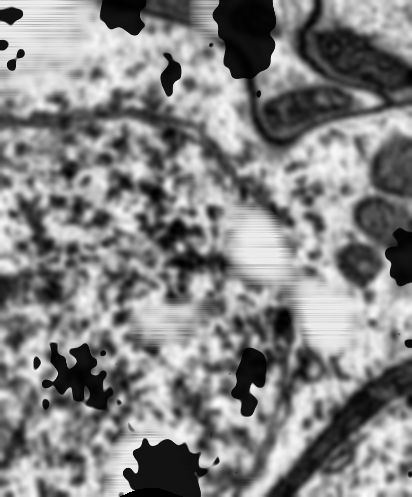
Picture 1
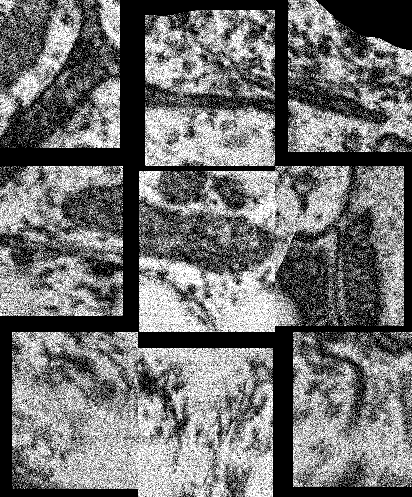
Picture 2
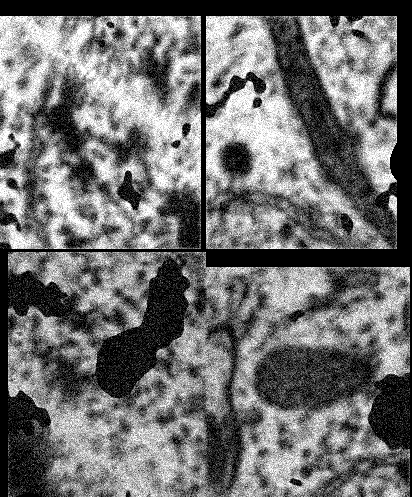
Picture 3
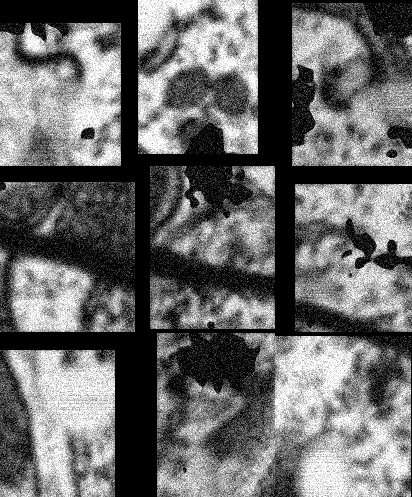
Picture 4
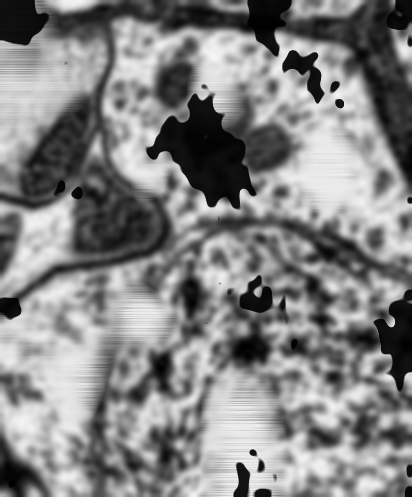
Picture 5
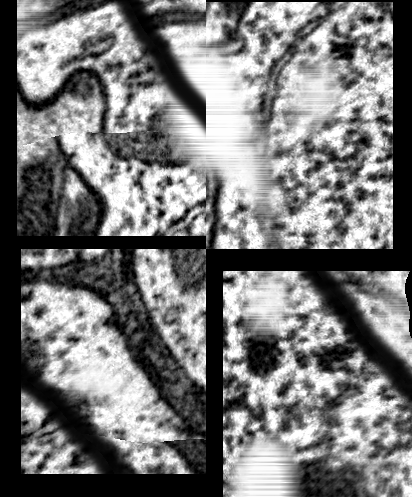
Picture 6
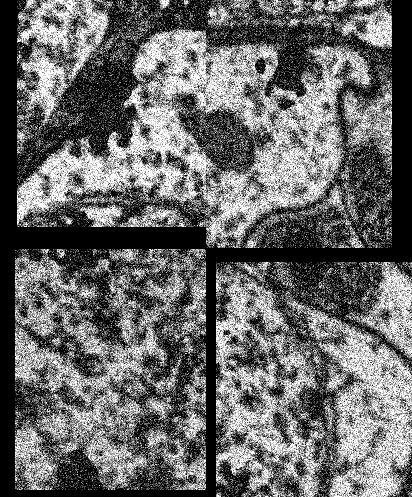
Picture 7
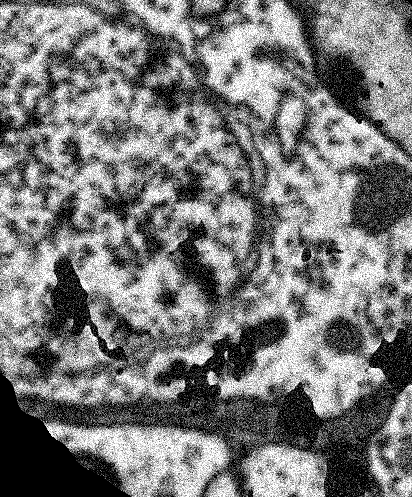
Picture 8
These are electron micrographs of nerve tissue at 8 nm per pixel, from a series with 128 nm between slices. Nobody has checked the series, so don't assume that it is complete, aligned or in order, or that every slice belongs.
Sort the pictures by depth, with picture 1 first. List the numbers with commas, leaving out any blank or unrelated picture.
1, 5, 7, 4, 2, 6, 3, 8

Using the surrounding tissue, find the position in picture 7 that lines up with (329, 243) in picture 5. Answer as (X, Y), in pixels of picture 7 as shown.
(133, 198)

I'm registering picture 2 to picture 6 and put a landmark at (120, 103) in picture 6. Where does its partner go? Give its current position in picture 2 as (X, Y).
(337, 181)

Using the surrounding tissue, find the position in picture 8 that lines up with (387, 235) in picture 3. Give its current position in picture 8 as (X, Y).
(118, 416)

